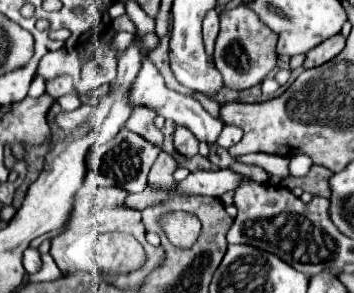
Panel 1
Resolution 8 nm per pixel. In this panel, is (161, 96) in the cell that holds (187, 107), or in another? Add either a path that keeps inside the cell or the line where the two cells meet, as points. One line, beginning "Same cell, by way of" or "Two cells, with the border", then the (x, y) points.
Same cell, by way of (176, 98)

